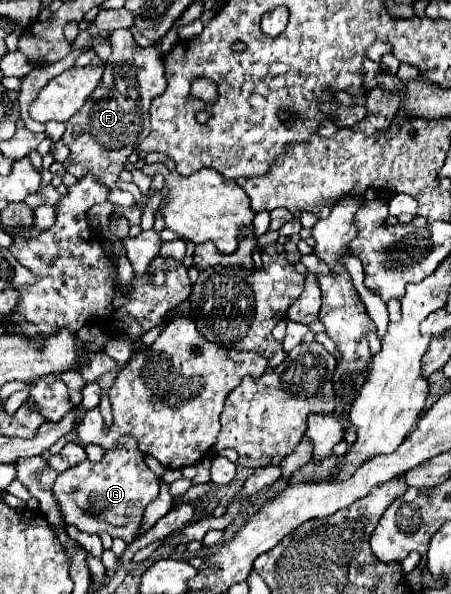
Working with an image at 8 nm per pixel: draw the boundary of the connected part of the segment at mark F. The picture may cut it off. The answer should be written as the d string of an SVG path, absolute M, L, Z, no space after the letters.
M118 29L108 35L112 45L112 55L104 63L104 75L96 91L88 97L80 111L76 111L66 123L64 143L70 149L64 169L74 177L84 177L84 173L96 173L98 181L112 187L110 201L122 207L132 207L134 197L122 191L116 181L128 155L146 139L150 133L150 103L154 97L166 91L164 61L154 47L140 47L128 29Z

